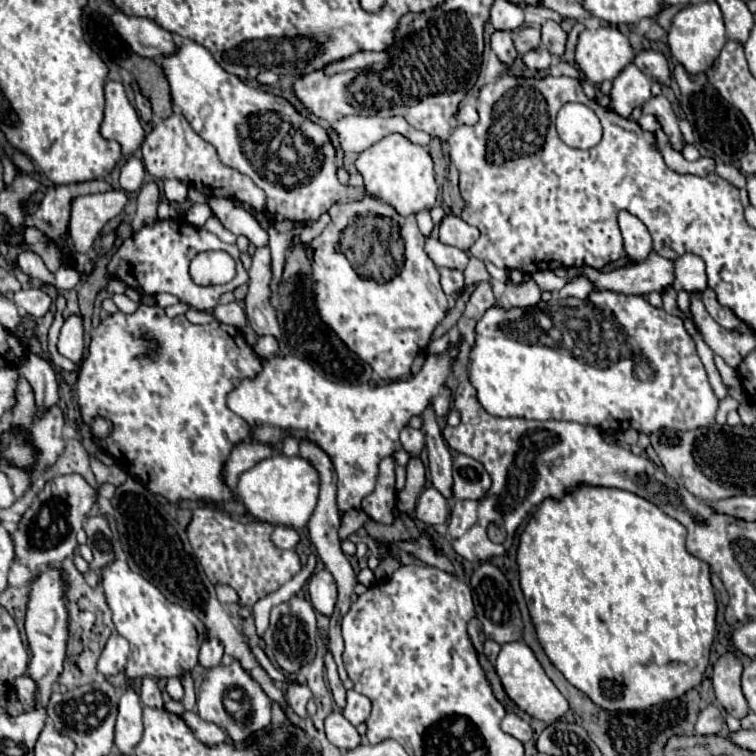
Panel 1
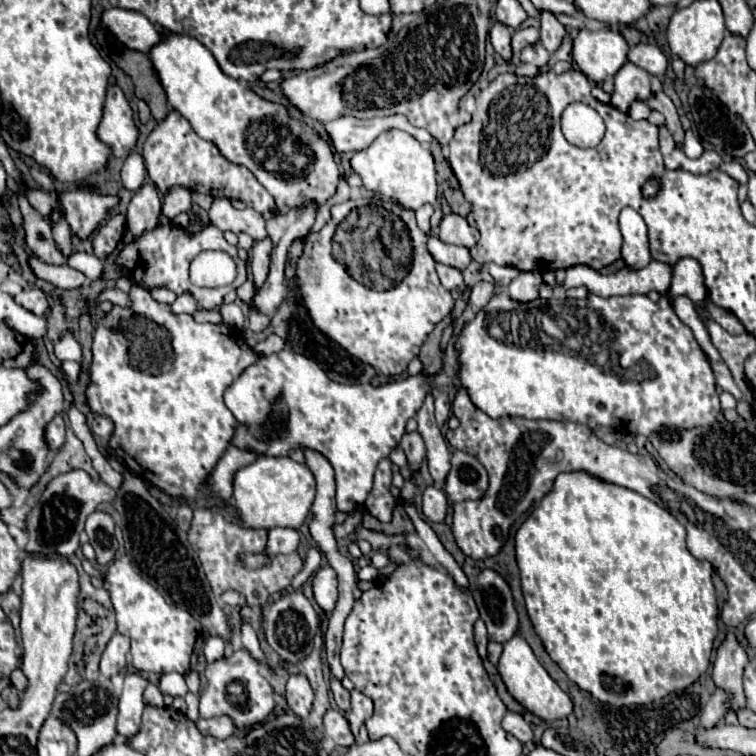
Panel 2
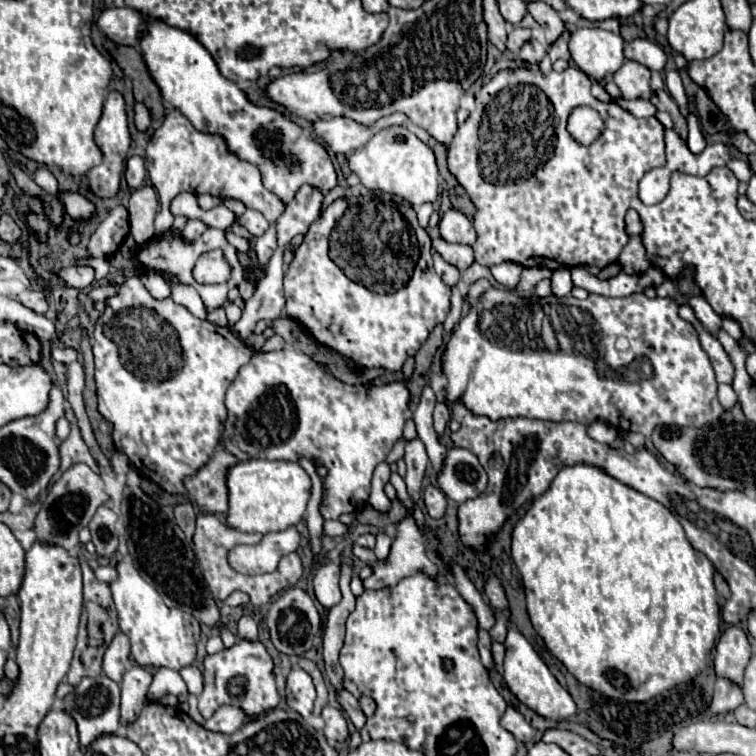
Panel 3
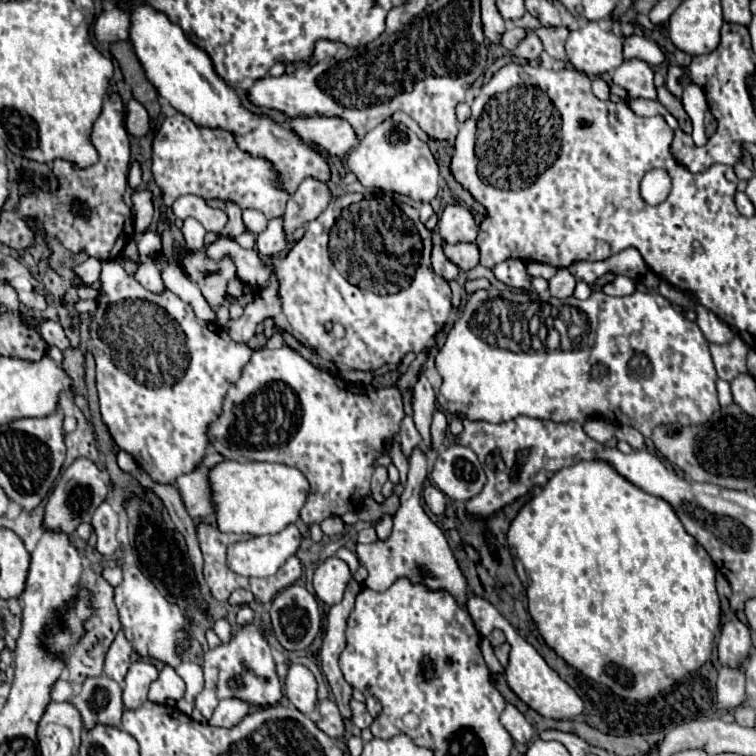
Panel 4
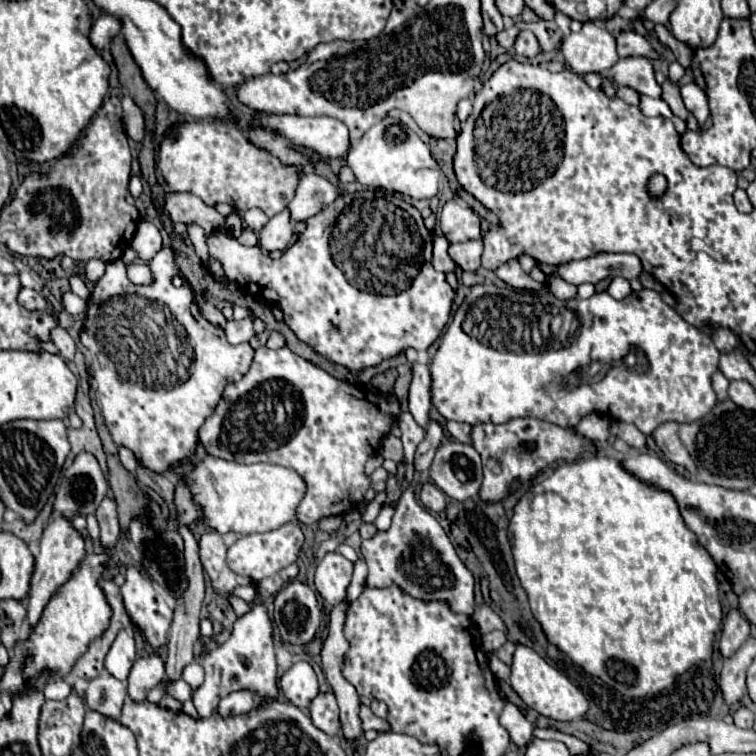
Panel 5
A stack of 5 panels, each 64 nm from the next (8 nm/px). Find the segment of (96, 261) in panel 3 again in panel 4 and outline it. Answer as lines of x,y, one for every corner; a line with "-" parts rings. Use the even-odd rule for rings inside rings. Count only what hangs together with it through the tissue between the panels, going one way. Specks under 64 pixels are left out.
112,260
112,262
102,262
102,274
100,274
100,288
98,288
98,298
96,298
96,312
92,314
92,322
90,322
90,352
96,360
96,386
98,386
98,398
100,398
100,412
104,418
104,424
108,426
114,442
118,448
132,452
136,464
146,470
152,480
156,482
174,482
180,474
188,474
192,472
192,468
196,468
198,462
202,462
206,446
208,446
208,438
206,438
206,424
216,420
220,414
220,406
222,400
226,396
226,390
232,382
236,382
242,376
244,366
250,362
252,356
252,348
248,344
238,344
232,342
228,338
228,332
222,326
214,326
212,322
204,322
200,318
196,318
194,310
190,304
186,304
178,294
170,292
168,288
164,288
160,294
146,290
144,286
140,286
136,280
132,280
132,276
126,274
124,266
120,260

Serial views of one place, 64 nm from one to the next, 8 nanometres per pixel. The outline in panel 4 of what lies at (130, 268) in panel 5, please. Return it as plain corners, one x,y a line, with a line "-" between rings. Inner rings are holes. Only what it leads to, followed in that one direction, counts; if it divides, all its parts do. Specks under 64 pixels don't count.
144,262
144,264
138,264
138,268
134,270
132,274
144,288
152,290
152,292
160,292
164,288
162,284
162,278
160,278
160,272
158,268
154,266
154,262

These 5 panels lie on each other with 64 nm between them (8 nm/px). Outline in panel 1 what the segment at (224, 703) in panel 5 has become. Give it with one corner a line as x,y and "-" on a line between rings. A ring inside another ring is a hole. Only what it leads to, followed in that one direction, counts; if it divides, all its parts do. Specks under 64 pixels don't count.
192,712
192,714
182,714
182,718
188,722
188,726
192,726
192,730
194,730
194,734
202,740
202,742
208,742
208,746
212,746
212,744
216,744
216,742
226,742
228,740
228,732
222,728
222,726
218,726
218,724
214,724
214,722
206,722
206,720
202,720
196,712

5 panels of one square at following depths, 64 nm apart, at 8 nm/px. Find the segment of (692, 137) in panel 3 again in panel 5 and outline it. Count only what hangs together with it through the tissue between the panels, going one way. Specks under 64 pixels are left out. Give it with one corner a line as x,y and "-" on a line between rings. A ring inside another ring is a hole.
694,82
684,84
682,86
682,100
686,104
686,108
698,118
698,124
702,126
706,122
706,118
710,116
710,108
708,108
708,98
704,94
702,88
698,88

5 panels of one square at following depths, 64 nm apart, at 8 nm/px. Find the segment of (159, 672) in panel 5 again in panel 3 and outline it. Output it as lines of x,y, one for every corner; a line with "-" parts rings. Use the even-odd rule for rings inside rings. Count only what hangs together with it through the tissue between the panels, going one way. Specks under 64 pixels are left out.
132,666
130,670
126,670
124,680
122,680
122,724
132,722
132,718
136,718
136,714
140,714
142,706
148,702
148,686
152,682
152,674
146,666

